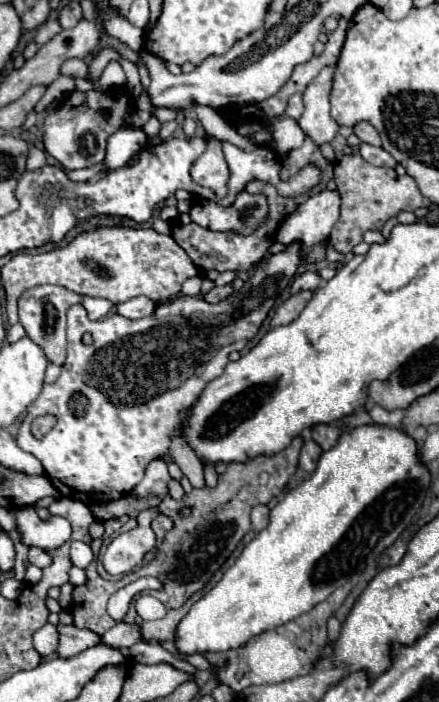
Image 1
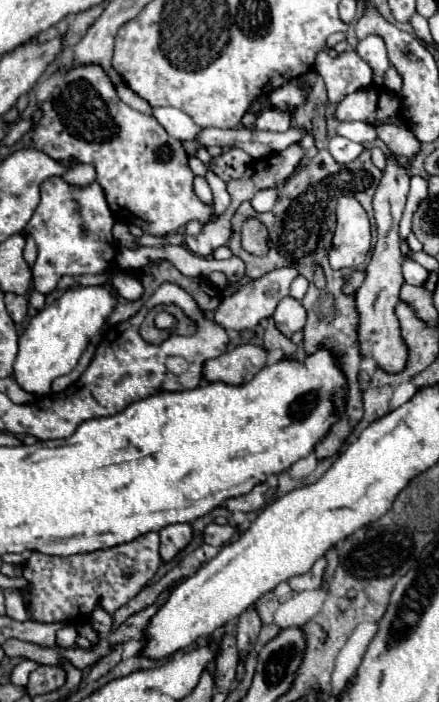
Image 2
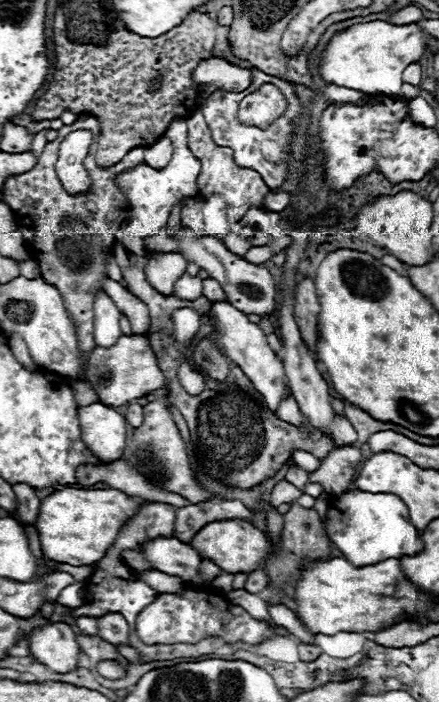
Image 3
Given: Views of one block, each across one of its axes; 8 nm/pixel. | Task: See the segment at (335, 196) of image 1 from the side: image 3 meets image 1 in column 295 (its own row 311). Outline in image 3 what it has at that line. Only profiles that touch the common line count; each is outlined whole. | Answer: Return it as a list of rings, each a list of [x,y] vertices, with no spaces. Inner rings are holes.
[[[212,302],[212,312],[210,314],[212,314],[212,322],[214,322],[216,330],[220,332],[218,342],[220,342],[220,348],[224,352],[224,356],[234,360],[244,370],[244,374],[252,380],[254,388],[264,396],[266,406],[272,412],[276,412],[280,402],[288,394],[286,372],[284,372],[284,362],[280,360],[280,356],[268,346],[266,334],[256,324],[252,324],[242,310],[234,308],[228,302]]]

